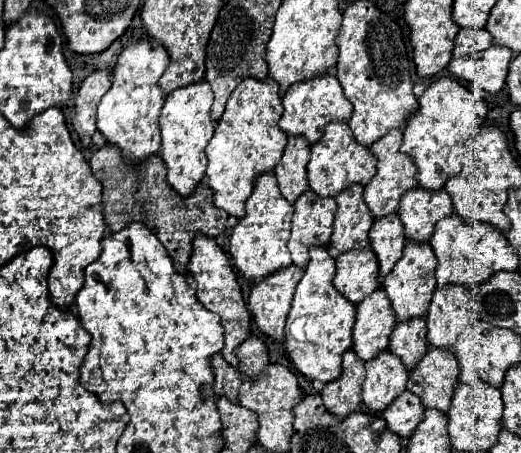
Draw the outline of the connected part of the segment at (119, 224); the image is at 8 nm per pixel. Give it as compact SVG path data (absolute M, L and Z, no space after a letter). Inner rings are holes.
M105 145L93 153L91 169L93 175L103 185L103 207L105 207L103 213L109 225L109 233L117 233L135 221L143 223L159 237L169 257L173 259L177 273L181 275L189 273L187 265L193 249L191 247L193 239L197 235L215 239L227 227L227 213L219 211L213 205L213 193L205 183L201 183L187 199L183 199L177 191L173 191L173 187L167 183L165 163L159 155L149 157L141 165L135 165L131 161L125 161L115 145Z

